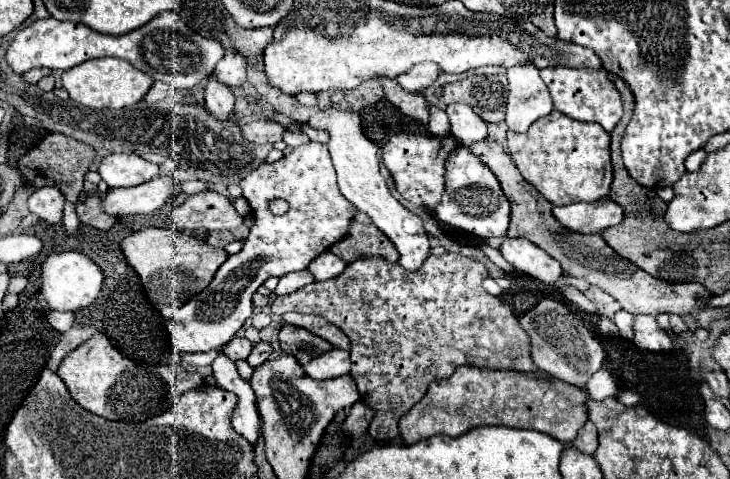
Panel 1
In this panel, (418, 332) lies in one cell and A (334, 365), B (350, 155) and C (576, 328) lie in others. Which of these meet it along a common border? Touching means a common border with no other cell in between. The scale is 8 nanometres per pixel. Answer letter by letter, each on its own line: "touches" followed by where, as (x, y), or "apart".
A: touches (350, 362)
B: touches (412, 269)
C: touches (530, 345)

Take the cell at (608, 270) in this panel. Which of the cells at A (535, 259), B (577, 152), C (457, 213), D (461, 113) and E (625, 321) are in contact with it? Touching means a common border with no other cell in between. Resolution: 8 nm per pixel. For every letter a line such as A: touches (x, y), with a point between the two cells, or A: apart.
A: touches (542, 250)
B: touches (526, 180)
C: touches (498, 182)
D: touches (477, 142)
E: touches (627, 311)

